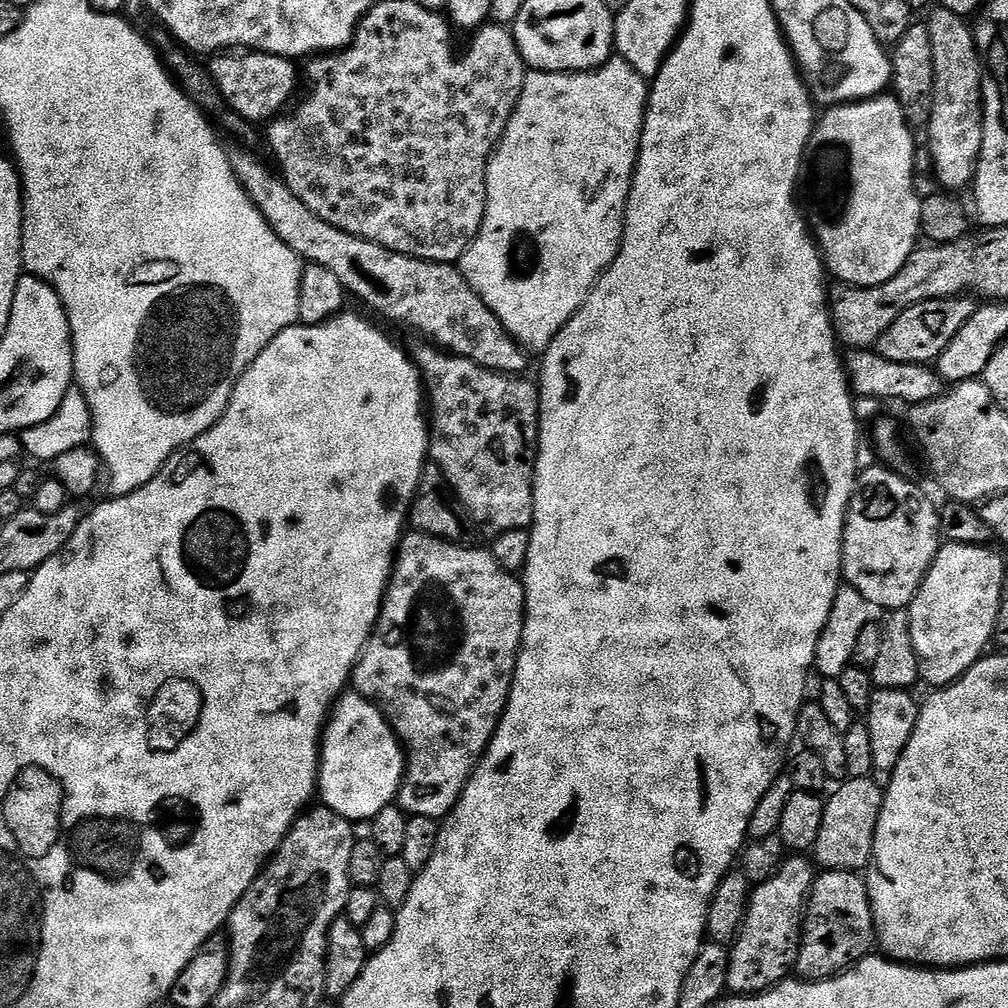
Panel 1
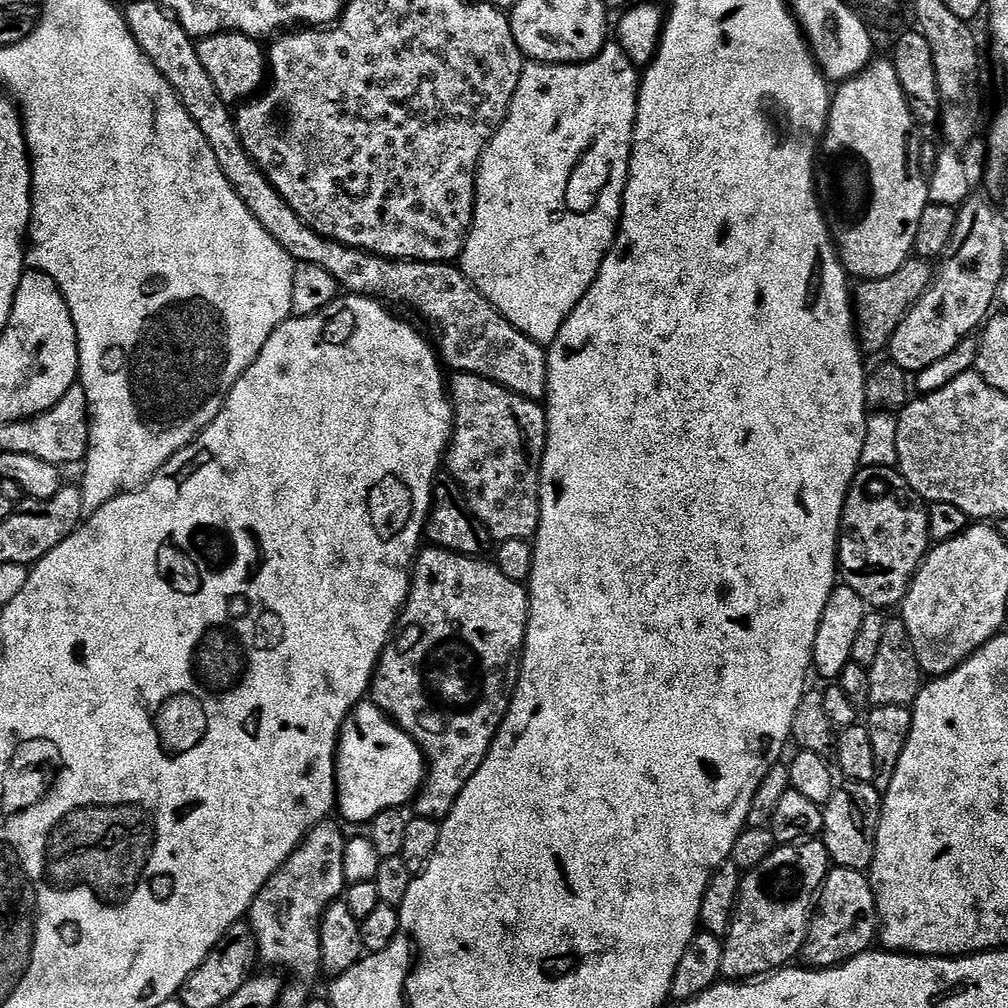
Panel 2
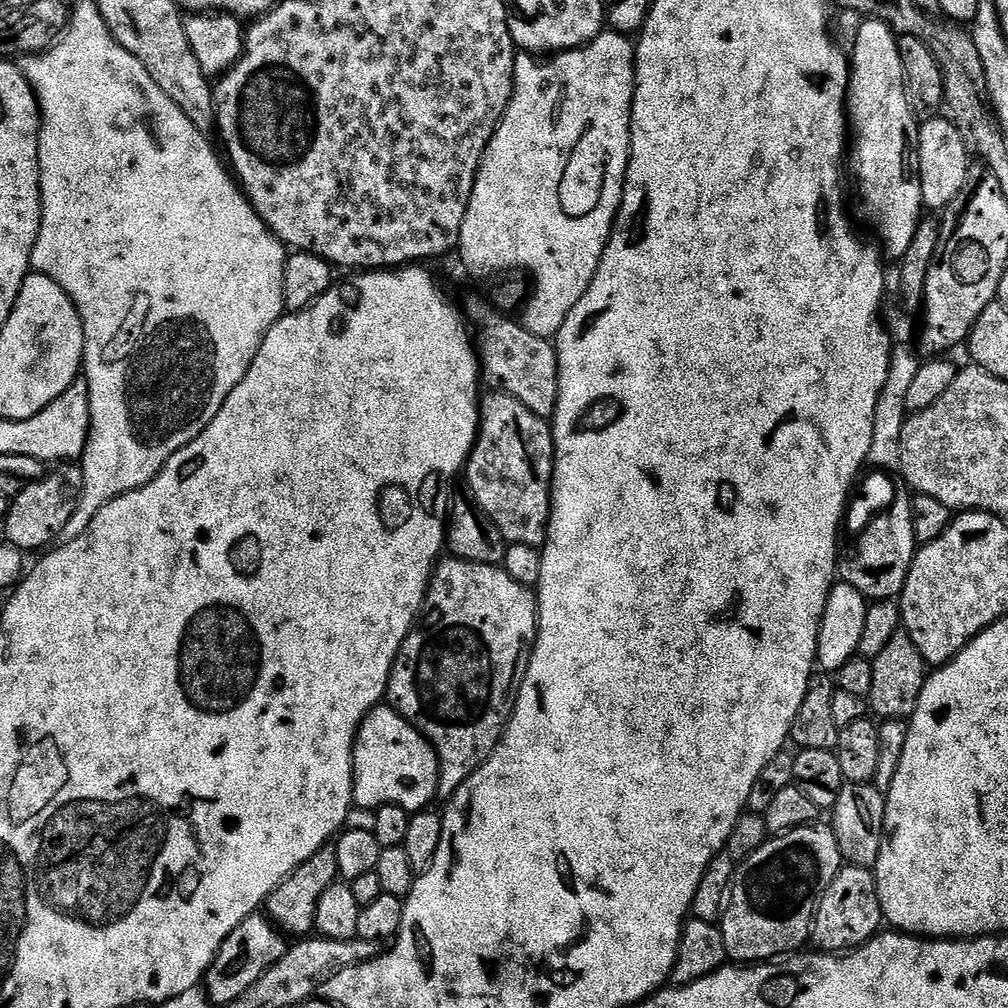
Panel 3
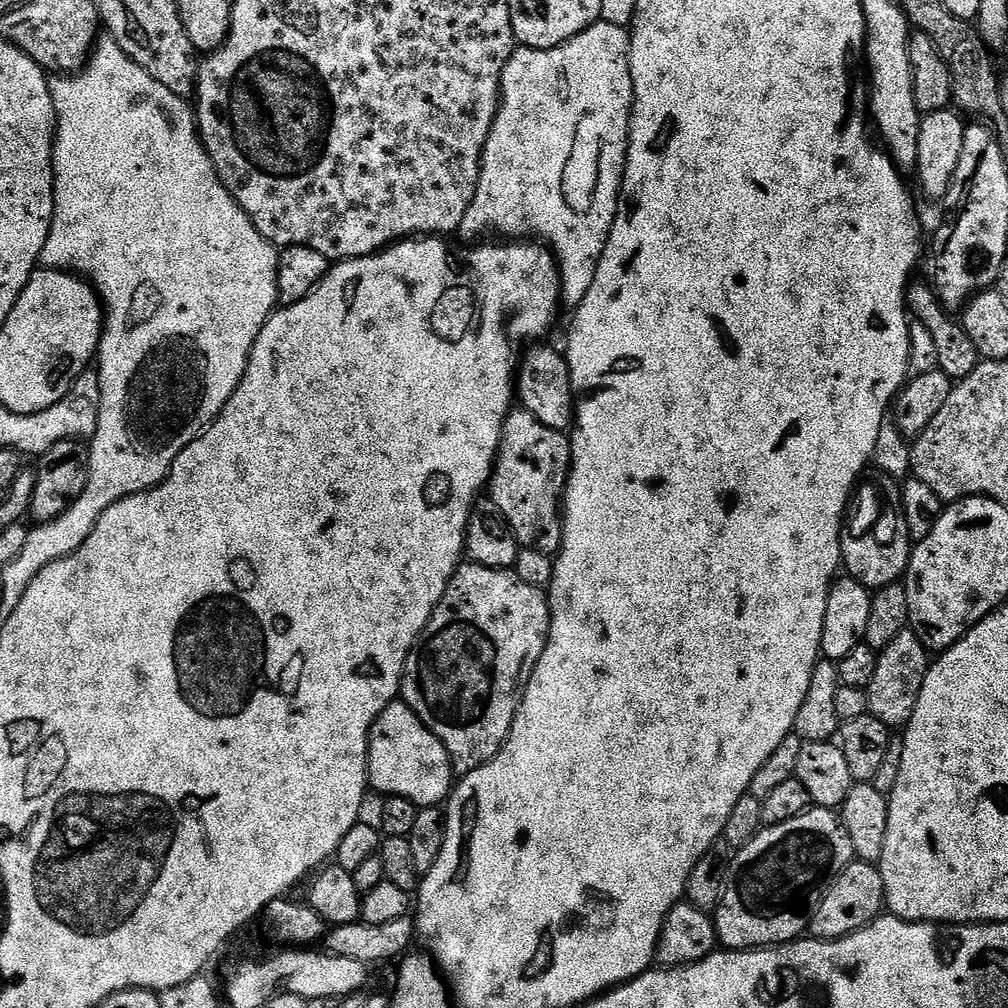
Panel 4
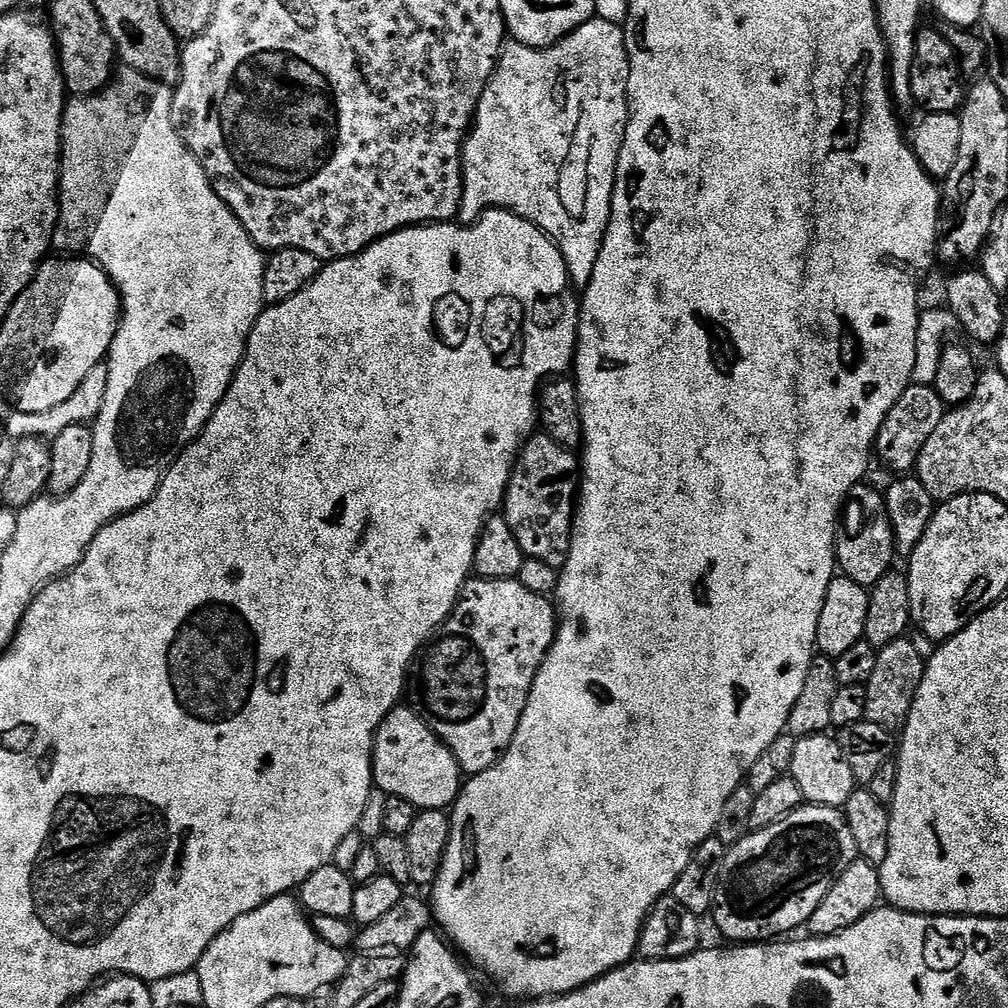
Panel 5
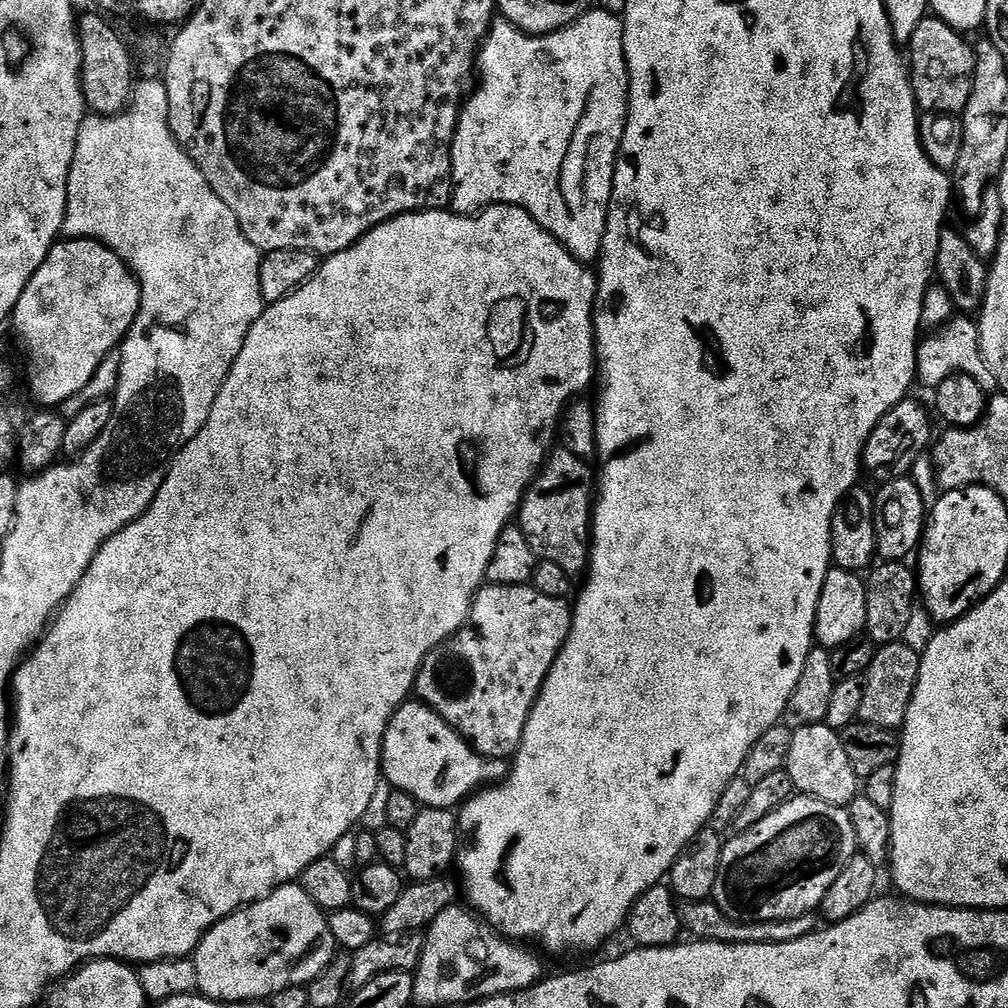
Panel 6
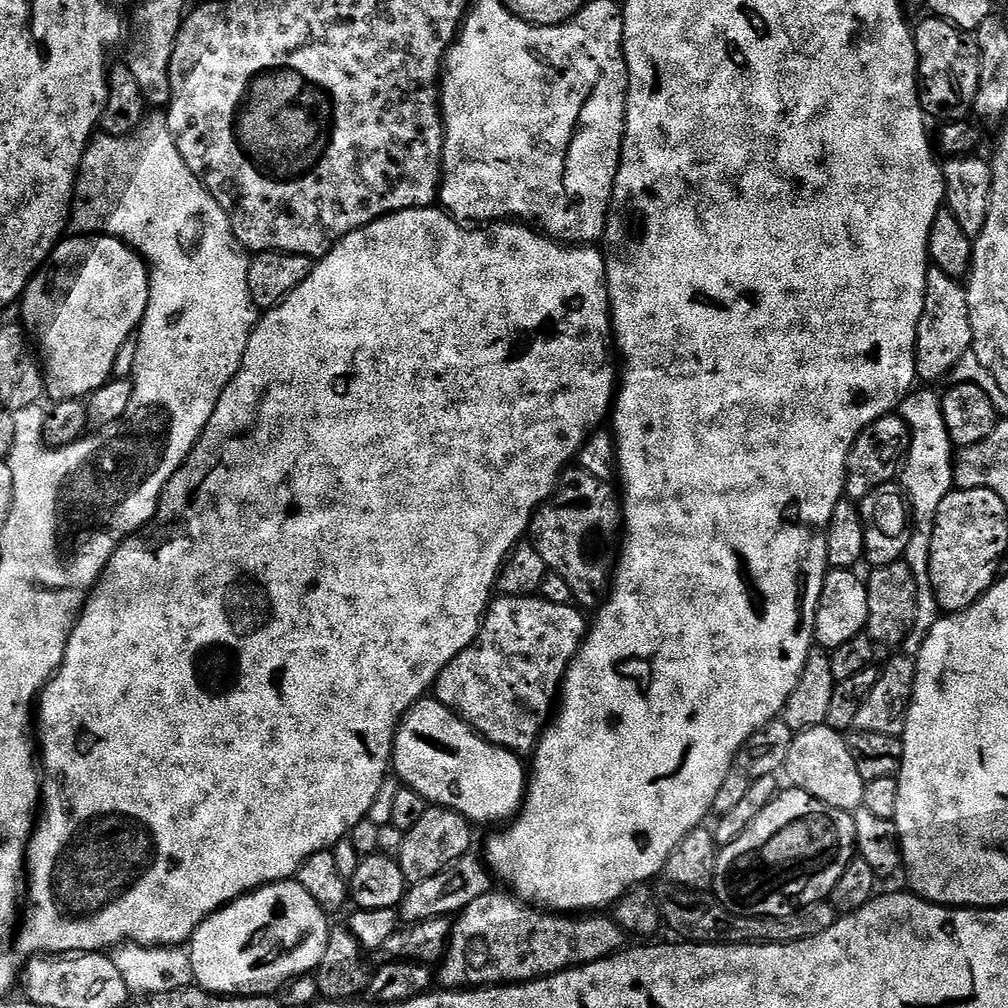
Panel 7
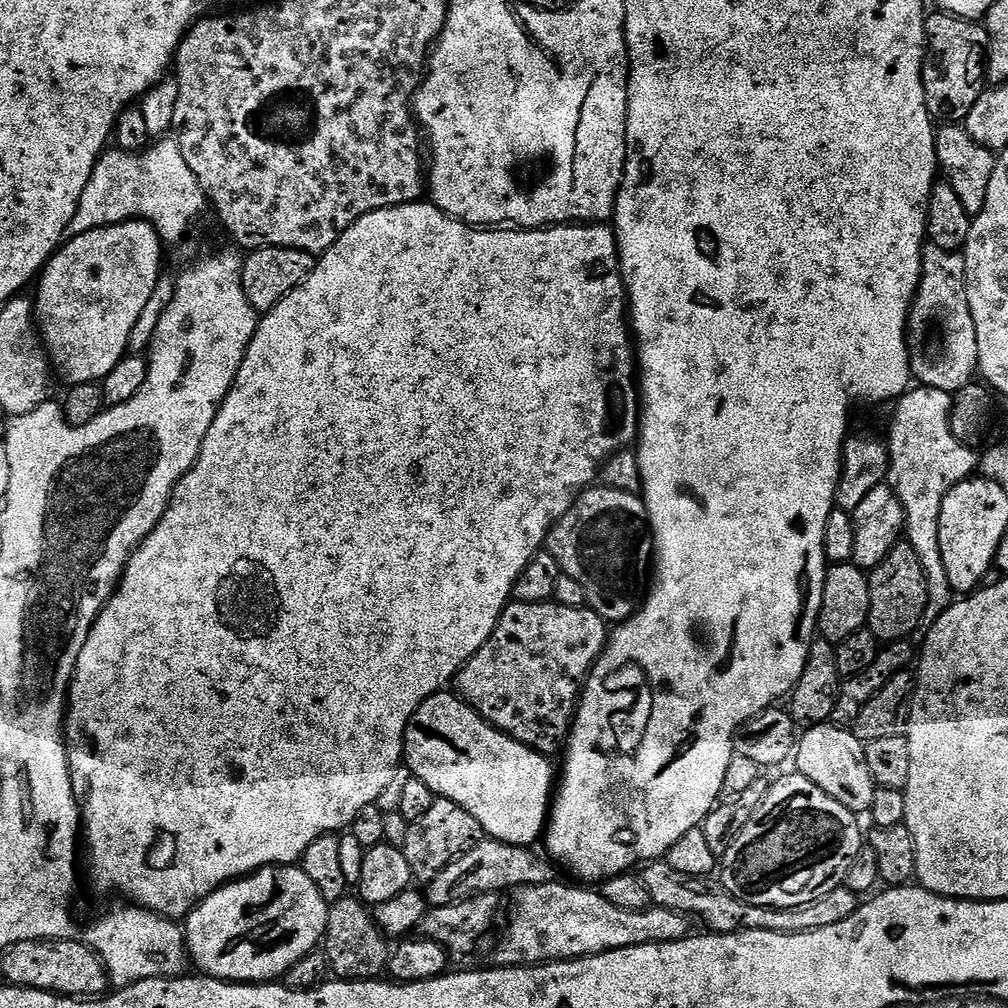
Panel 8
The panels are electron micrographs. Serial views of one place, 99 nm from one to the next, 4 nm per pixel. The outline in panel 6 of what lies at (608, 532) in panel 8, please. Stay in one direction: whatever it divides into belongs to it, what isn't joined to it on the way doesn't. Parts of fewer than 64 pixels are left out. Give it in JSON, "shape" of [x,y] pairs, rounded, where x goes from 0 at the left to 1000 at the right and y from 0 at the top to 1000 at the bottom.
{"shape":[[[565,446],[559,447],[549,447],[540,463],[532,469],[532,475],[516,499],[514,519],[518,530],[522,530],[522,538],[526,538],[530,550],[536,556],[551,558],[553,562],[558,562],[558,565],[562,565],[563,571],[575,573],[582,568],[583,554],[587,551],[585,525],[589,511],[589,464],[583,461],[586,459],[580,453],[570,452]]]}

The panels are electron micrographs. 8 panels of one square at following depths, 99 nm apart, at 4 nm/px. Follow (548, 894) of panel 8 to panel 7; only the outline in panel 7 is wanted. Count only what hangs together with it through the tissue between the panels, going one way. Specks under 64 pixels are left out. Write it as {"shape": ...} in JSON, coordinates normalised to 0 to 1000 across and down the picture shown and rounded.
{"shape":[[[489,883],[478,887],[478,891],[470,891],[466,899],[462,899],[451,910],[448,919],[448,930],[444,932],[444,943],[441,944],[439,952],[435,957],[435,976],[440,982],[467,982],[479,980],[481,978],[495,978],[497,976],[521,976],[524,972],[537,972],[539,968],[549,968],[555,964],[560,964],[563,960],[576,960],[579,956],[588,956],[594,952],[600,952],[603,948],[609,948],[620,939],[619,933],[621,927],[611,917],[610,912],[603,907],[553,907],[538,901],[533,901],[530,897],[524,897],[517,893],[515,889],[504,883]]]}

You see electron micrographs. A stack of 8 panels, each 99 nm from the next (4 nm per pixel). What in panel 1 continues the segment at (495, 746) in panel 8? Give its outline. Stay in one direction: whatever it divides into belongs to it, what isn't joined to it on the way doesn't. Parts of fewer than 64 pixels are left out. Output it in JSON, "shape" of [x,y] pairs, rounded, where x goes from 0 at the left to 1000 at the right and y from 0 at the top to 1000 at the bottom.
{"shape":[[[345,685],[329,699],[328,707],[321,719],[317,739],[317,773],[315,790],[320,801],[331,804],[350,815],[368,815],[384,798],[396,791],[397,778],[403,765],[403,747],[385,714],[365,693],[352,685]]]}

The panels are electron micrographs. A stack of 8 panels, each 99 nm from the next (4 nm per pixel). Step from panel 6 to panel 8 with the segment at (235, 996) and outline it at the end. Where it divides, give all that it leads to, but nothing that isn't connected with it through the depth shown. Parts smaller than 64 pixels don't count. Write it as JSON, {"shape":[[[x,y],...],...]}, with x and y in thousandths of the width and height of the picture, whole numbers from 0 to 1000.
{"shape":[[[271,859],[268,861],[259,861],[257,865],[251,865],[250,868],[241,870],[237,873],[224,877],[215,885],[210,885],[205,891],[194,898],[185,910],[185,916],[182,918],[181,924],[185,934],[187,946],[191,957],[195,956],[197,963],[203,969],[212,972],[221,972],[232,976],[264,976],[267,974],[277,973],[288,962],[288,958],[292,958],[300,950],[311,947],[318,939],[321,932],[321,924],[323,923],[323,911],[325,910],[326,898],[317,889],[317,884],[308,875],[308,871],[304,871],[304,867],[296,859]]]}

